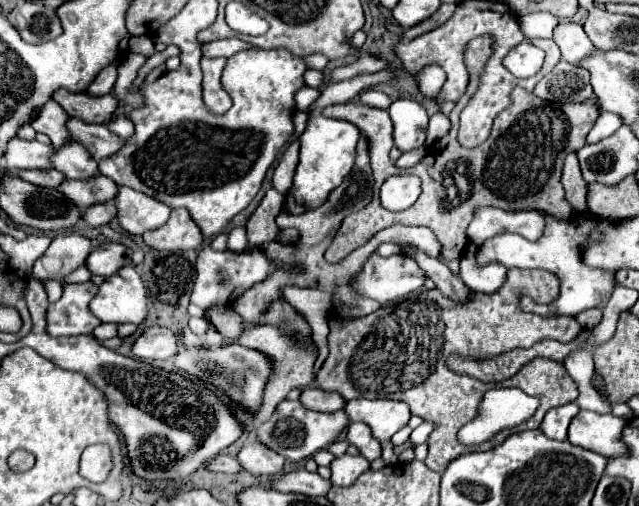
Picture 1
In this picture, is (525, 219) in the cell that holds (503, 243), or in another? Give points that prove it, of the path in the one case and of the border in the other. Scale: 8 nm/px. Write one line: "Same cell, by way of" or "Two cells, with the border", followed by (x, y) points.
Two cells, with the border (484, 241), (489, 240), (490, 238), (497, 236), (498, 234), (505, 233), (520, 235), (523, 236), (523, 239), (532, 241)

